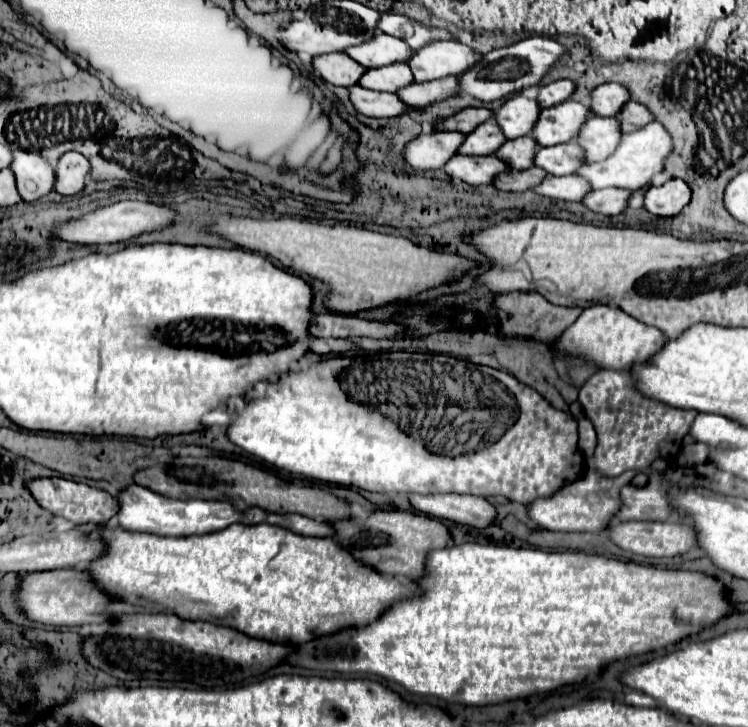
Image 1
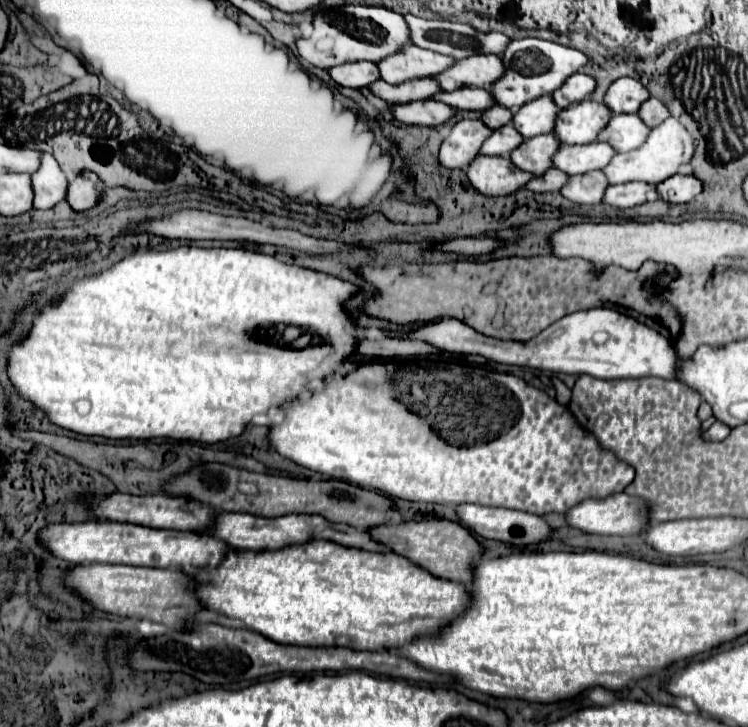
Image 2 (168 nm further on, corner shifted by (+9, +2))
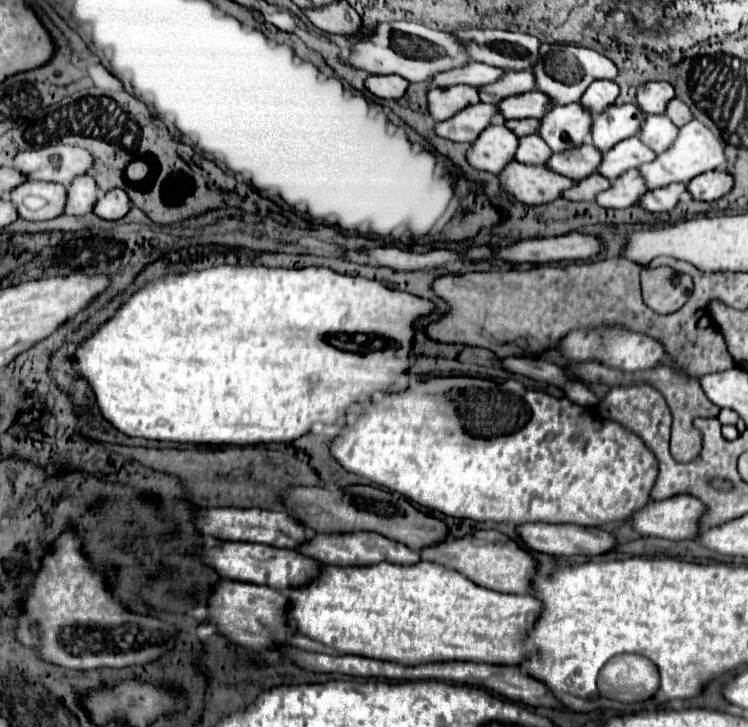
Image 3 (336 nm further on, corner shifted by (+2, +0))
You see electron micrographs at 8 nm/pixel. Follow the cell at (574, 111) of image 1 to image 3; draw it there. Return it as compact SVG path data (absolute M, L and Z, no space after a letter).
M612 105L606 111L602 111L592 125L592 139L594 145L606 153L610 151L618 141L640 135L644 113L638 109L638 105Z

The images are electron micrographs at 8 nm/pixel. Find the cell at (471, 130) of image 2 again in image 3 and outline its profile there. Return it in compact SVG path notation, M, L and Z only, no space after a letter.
M490 125L468 151L468 161L480 171L500 173L510 161L514 161L514 149L518 137L504 125Z

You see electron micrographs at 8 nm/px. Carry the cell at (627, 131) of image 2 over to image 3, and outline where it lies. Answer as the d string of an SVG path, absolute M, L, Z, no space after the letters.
M648 115L640 131L640 141L656 153L664 153L678 137L678 127L666 115Z

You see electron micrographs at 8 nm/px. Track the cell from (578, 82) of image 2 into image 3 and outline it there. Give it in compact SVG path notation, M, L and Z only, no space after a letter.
M594 81L582 95L580 103L586 111L590 111L592 115L598 115L602 113L602 109L608 109L610 105L614 105L618 93L620 93L620 87L614 81Z

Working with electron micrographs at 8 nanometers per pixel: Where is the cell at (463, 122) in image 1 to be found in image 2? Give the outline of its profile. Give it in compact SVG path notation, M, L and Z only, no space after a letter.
M493 105L491 109L487 109L487 111L481 113L483 123L485 123L487 127L491 127L491 129L499 129L499 127L507 125L507 123L511 121L511 117L513 117L513 113L511 113L509 109L501 107L501 105Z

